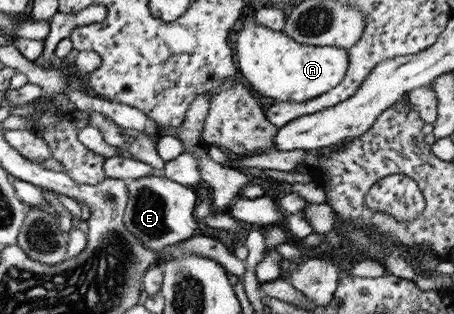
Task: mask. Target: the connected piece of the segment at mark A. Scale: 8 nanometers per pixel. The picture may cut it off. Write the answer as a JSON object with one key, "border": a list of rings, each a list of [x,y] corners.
{"border":[[[242,17],[239,20],[237,28],[236,46],[234,55],[238,63],[238,71],[242,77],[248,81],[251,92],[256,91],[262,97],[268,98],[268,101],[305,103],[310,99],[321,96],[324,92],[330,91],[336,87],[340,80],[344,78],[346,68],[348,67],[348,50],[340,47],[330,46],[310,46],[296,43],[288,35],[281,31],[274,31],[262,25],[253,25],[251,18]]]}

